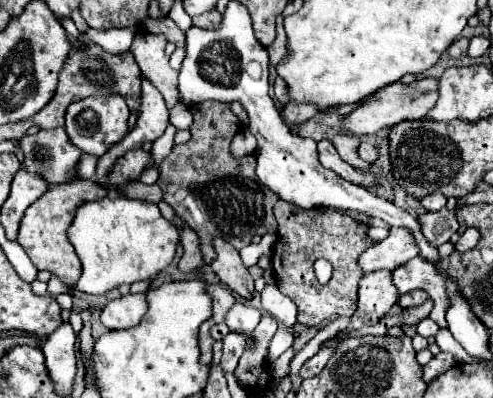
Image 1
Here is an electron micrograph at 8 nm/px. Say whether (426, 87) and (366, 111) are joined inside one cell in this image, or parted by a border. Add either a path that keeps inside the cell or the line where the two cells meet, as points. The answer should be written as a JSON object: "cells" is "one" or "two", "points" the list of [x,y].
{"cells":"one","points":[[396,102]]}

